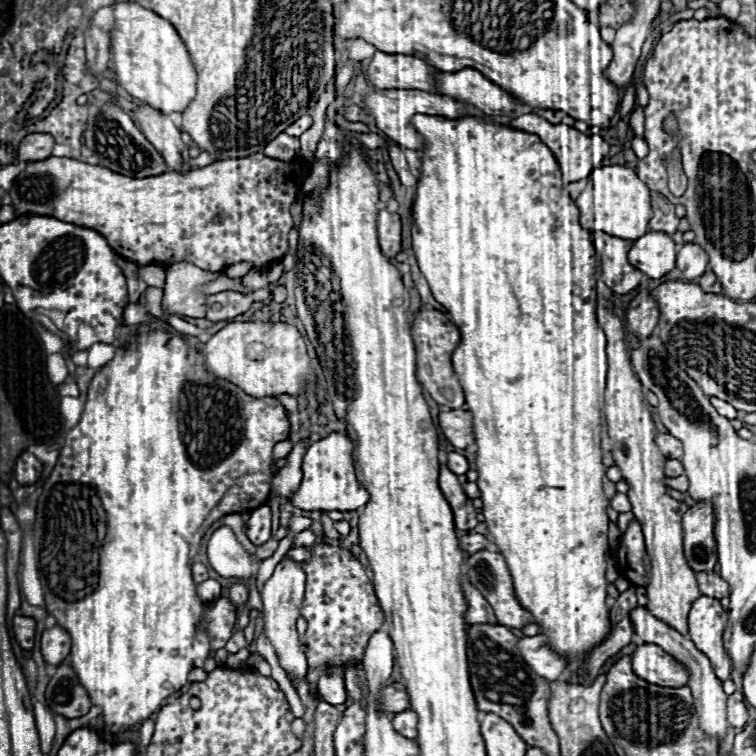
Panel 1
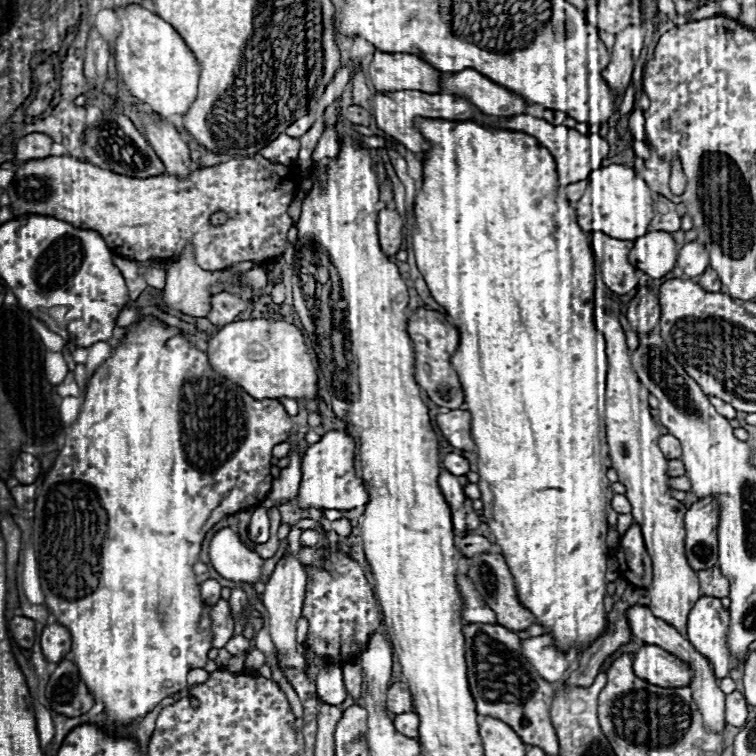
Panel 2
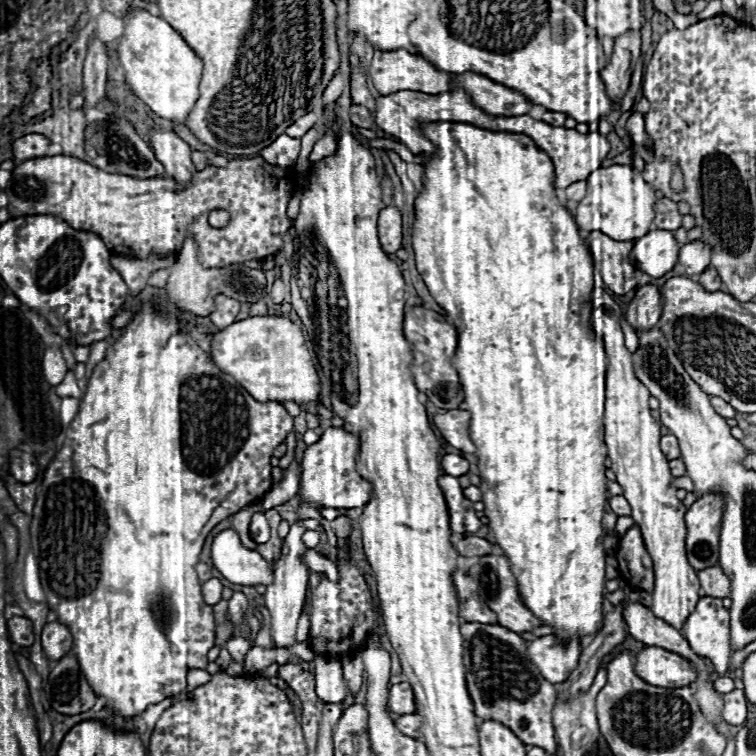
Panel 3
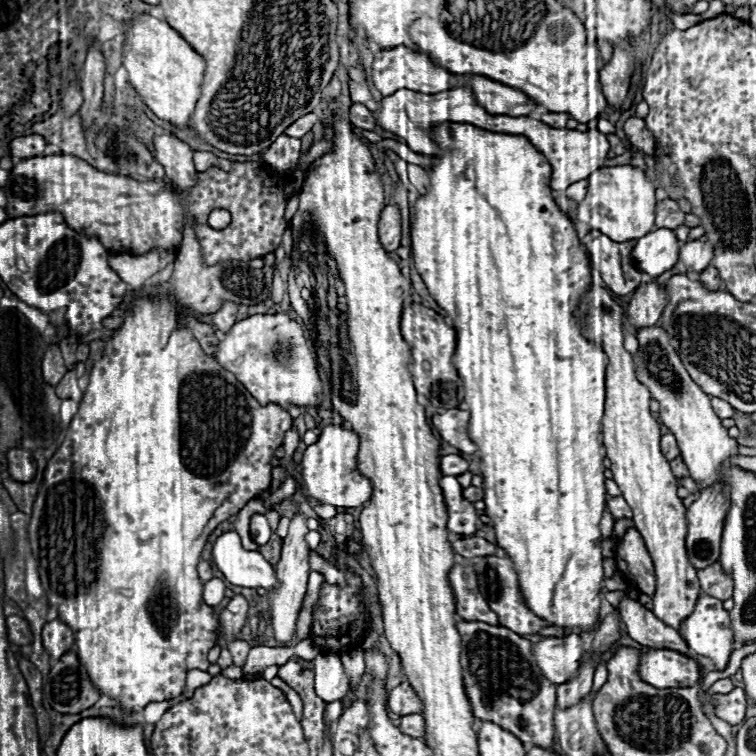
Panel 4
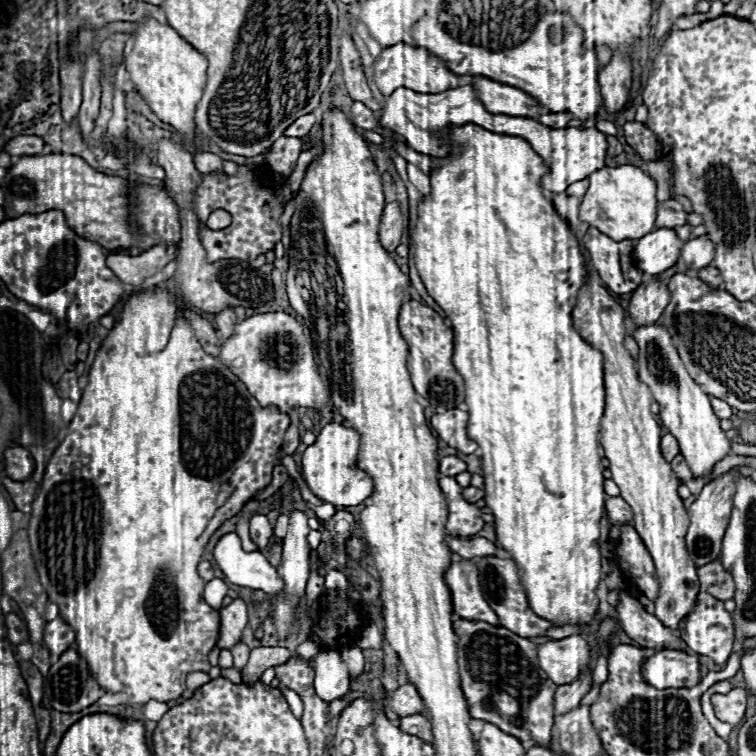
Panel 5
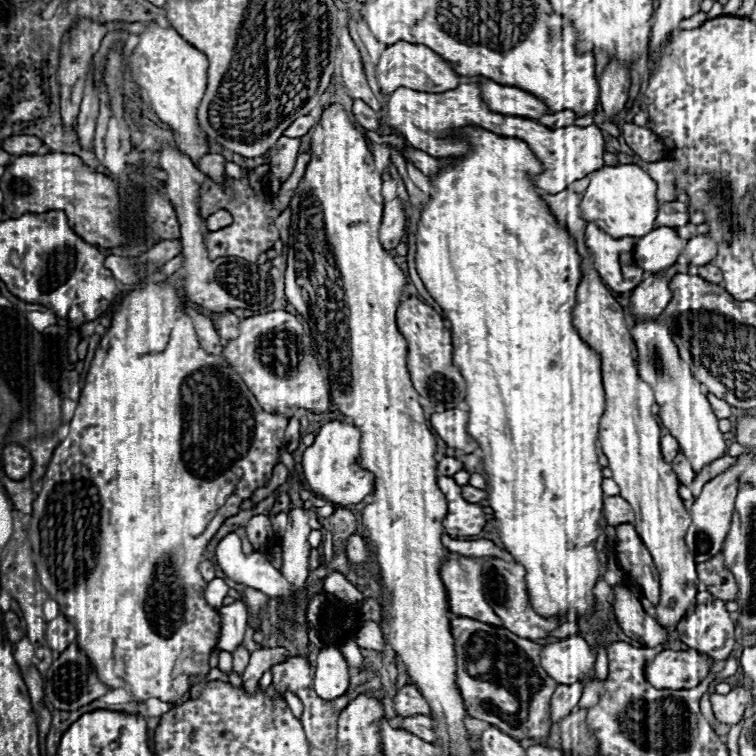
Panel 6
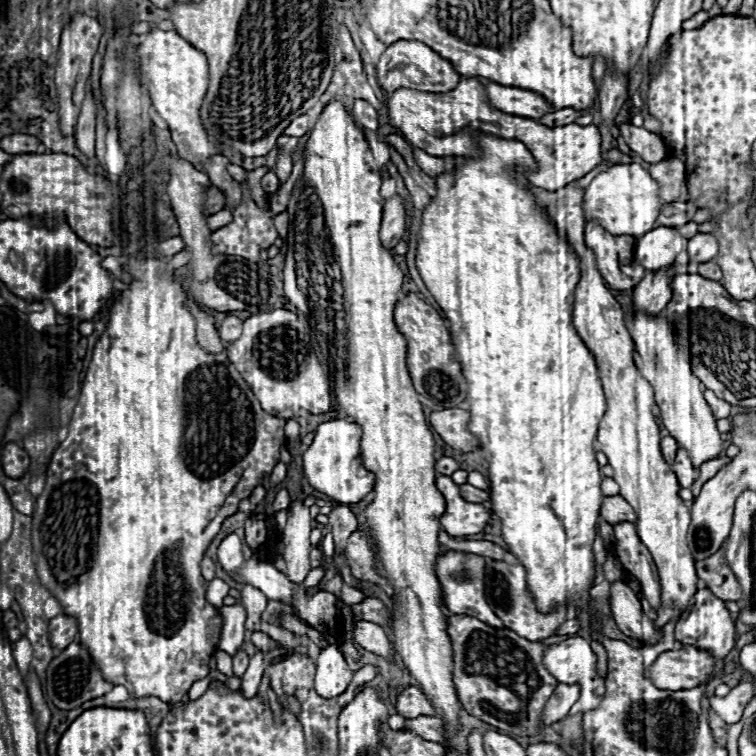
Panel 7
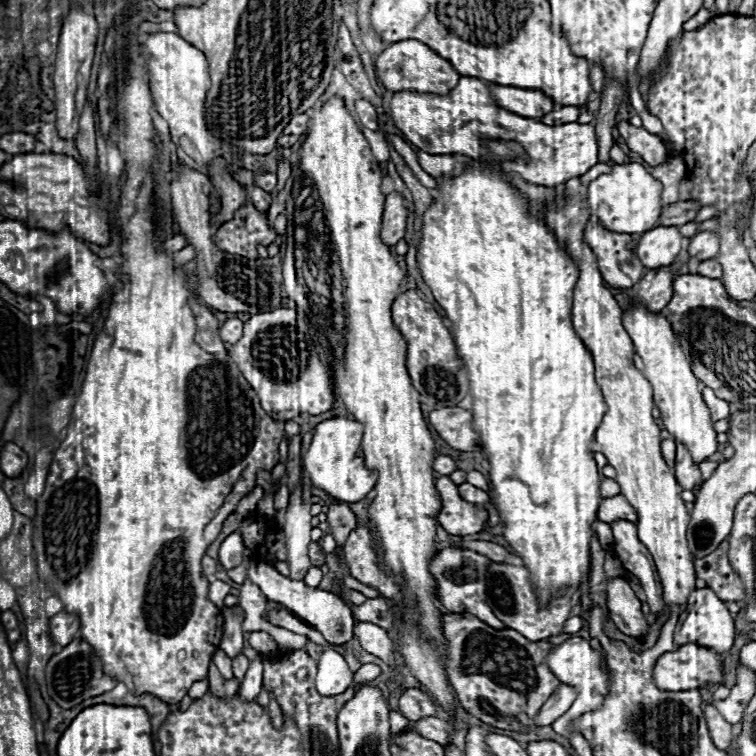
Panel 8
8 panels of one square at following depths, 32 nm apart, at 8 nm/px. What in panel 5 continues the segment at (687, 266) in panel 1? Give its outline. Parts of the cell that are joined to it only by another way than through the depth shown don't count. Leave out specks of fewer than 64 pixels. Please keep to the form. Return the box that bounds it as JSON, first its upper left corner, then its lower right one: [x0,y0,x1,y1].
[682,236,714,270]

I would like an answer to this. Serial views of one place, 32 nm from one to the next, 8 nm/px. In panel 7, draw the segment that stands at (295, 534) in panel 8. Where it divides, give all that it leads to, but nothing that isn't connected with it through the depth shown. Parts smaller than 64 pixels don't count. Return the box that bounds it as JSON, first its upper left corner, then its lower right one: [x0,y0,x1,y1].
[282,500,310,584]

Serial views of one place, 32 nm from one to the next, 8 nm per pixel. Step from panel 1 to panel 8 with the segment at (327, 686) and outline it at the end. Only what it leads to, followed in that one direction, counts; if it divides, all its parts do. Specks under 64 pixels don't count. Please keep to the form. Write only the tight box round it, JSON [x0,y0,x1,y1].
[316,648,352,696]

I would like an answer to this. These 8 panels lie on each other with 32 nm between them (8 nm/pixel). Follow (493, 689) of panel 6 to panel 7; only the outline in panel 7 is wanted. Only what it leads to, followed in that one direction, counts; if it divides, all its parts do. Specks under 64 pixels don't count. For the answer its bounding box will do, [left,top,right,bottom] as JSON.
[448,614,558,736]

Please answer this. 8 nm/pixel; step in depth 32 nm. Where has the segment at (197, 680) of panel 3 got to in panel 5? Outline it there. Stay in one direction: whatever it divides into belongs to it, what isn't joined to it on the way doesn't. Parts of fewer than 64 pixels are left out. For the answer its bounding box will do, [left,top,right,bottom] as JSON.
[182,672,210,699]

